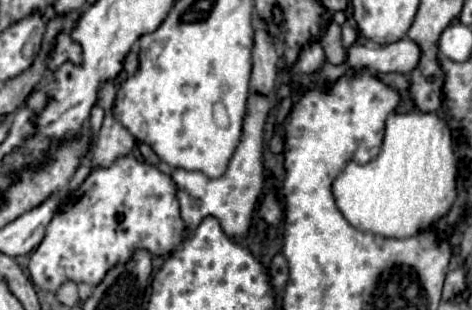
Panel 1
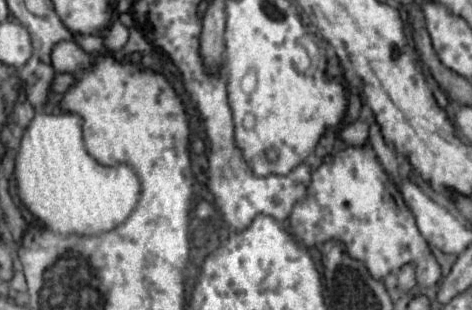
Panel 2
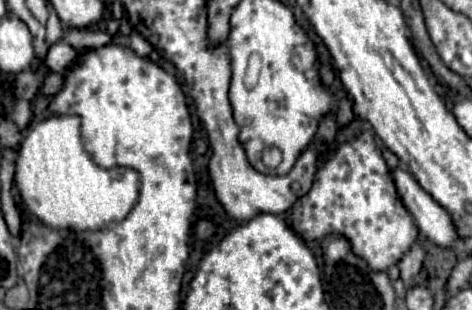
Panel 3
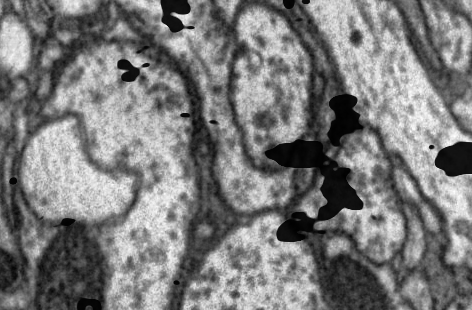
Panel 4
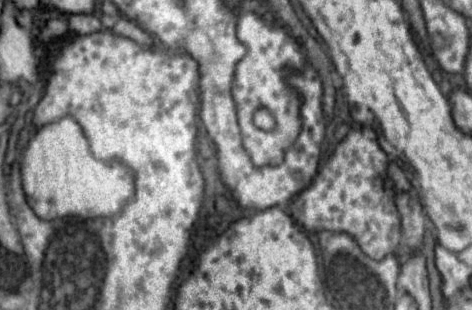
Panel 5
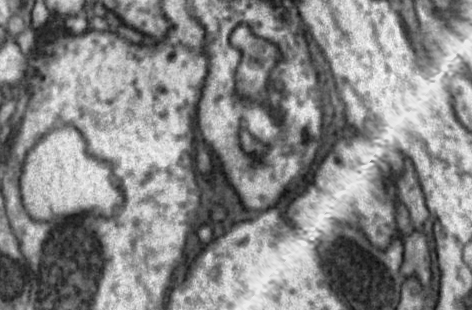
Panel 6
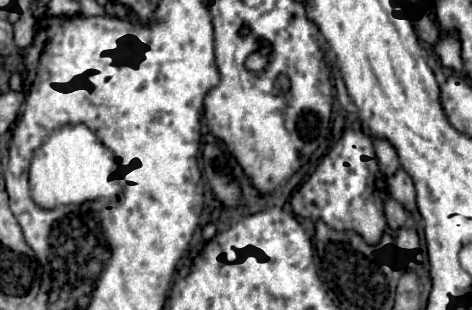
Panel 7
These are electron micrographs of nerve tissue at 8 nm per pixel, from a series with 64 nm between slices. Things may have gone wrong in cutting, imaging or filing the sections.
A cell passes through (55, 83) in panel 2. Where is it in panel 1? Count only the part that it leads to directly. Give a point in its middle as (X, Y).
(397, 81)

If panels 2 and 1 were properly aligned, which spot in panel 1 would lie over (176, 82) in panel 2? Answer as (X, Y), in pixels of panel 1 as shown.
(295, 82)

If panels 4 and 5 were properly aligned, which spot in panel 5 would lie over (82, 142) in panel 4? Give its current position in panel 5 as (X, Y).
(82, 142)

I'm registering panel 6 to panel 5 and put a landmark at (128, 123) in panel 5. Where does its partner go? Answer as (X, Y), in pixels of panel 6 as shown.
(123, 129)

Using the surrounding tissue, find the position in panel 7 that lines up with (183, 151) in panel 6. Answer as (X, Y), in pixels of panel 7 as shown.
(188, 145)

